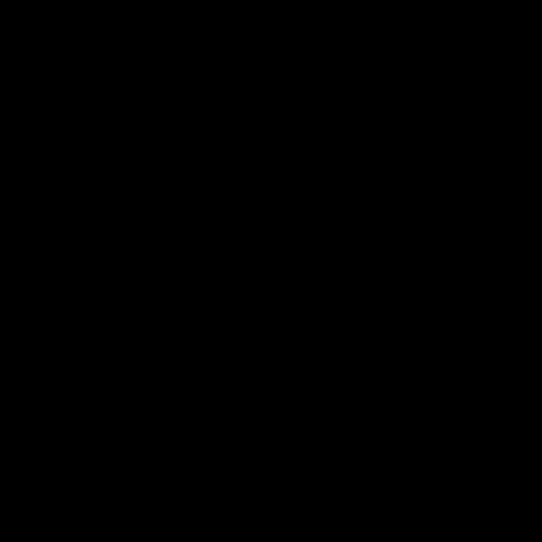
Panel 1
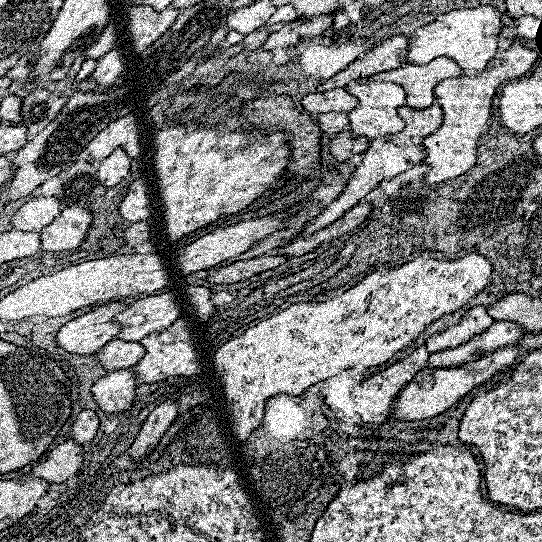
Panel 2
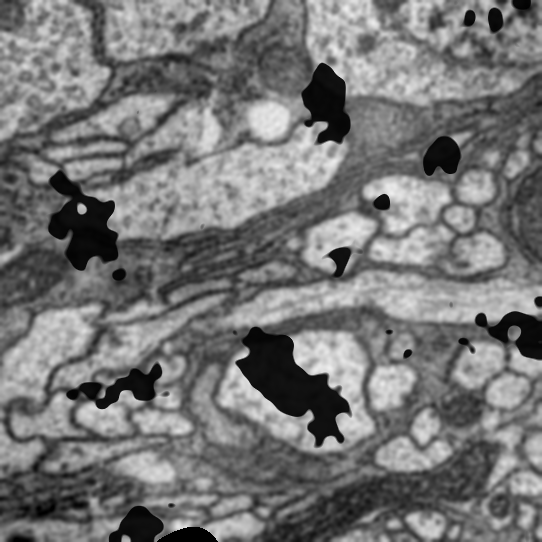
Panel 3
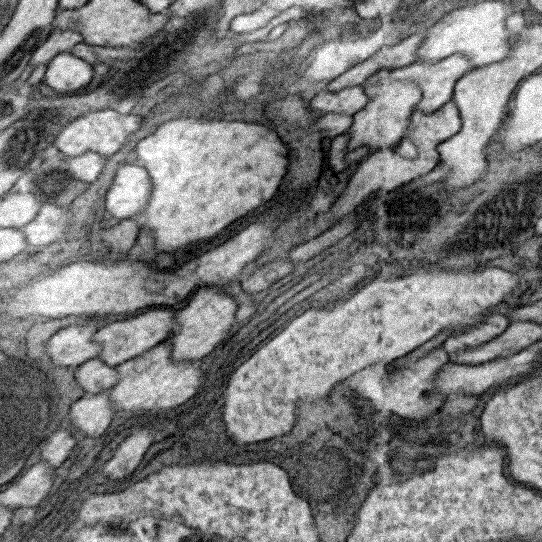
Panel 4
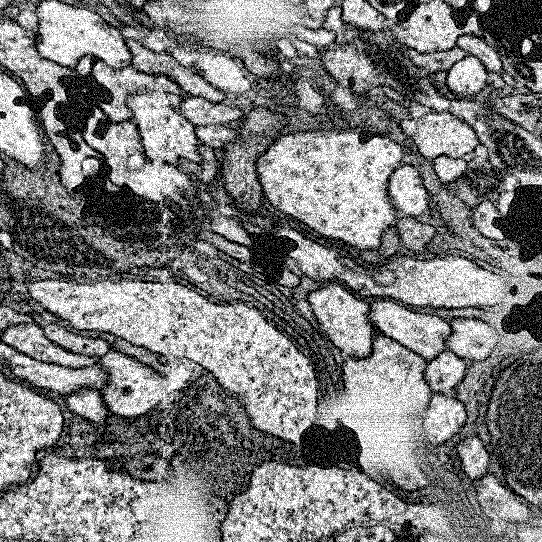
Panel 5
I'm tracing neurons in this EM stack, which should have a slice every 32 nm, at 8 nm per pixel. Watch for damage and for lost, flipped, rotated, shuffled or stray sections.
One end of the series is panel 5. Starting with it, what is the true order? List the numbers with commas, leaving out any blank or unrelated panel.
5, 4, 2, 3

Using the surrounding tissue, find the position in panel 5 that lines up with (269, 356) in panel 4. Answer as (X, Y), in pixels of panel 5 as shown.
(277, 345)

